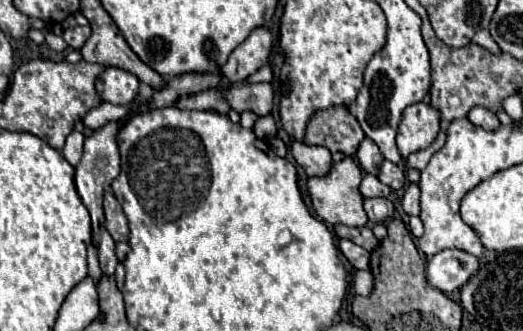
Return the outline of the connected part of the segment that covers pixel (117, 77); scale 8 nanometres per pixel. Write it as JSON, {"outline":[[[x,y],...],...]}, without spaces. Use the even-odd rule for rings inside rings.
{"outline":[[[108,66],[100,78],[96,78],[96,92],[102,100],[128,106],[138,96],[138,78],[126,70]]]}

